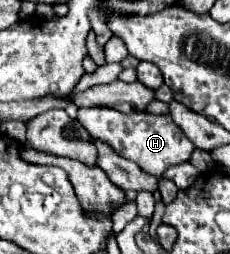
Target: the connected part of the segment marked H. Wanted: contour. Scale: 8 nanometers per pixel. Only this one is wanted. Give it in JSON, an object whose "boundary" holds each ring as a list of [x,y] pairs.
{"boundary":[[[88,108],[78,110],[78,122],[90,132],[90,136],[108,142],[108,146],[112,146],[118,154],[136,162],[144,172],[156,178],[160,178],[166,168],[188,162],[196,148],[188,138],[184,138],[184,132],[168,116],[152,116],[146,112],[120,114],[118,110]]]}

